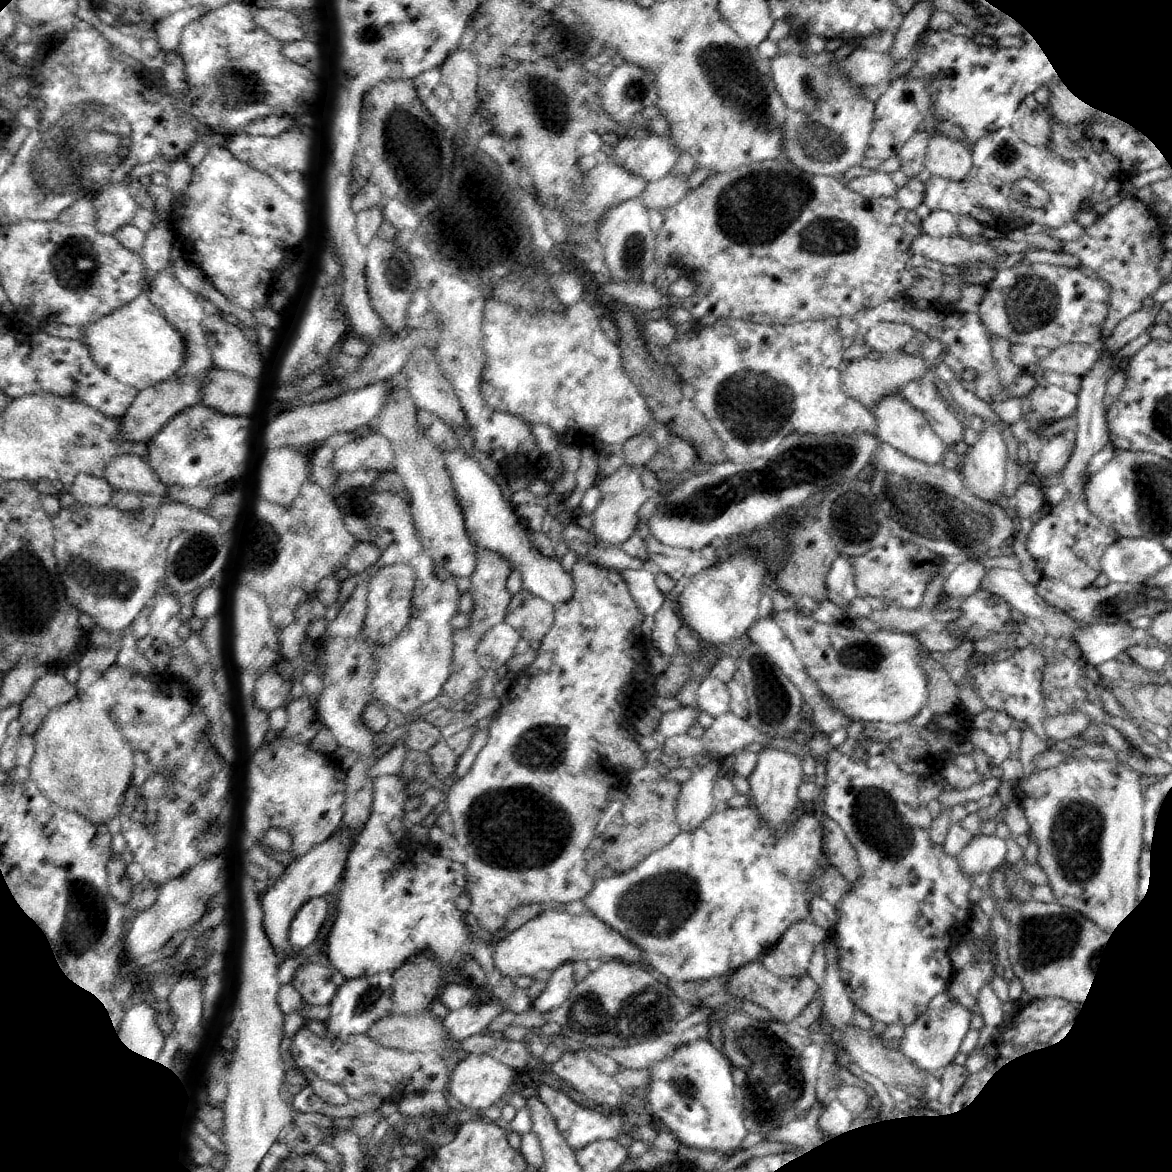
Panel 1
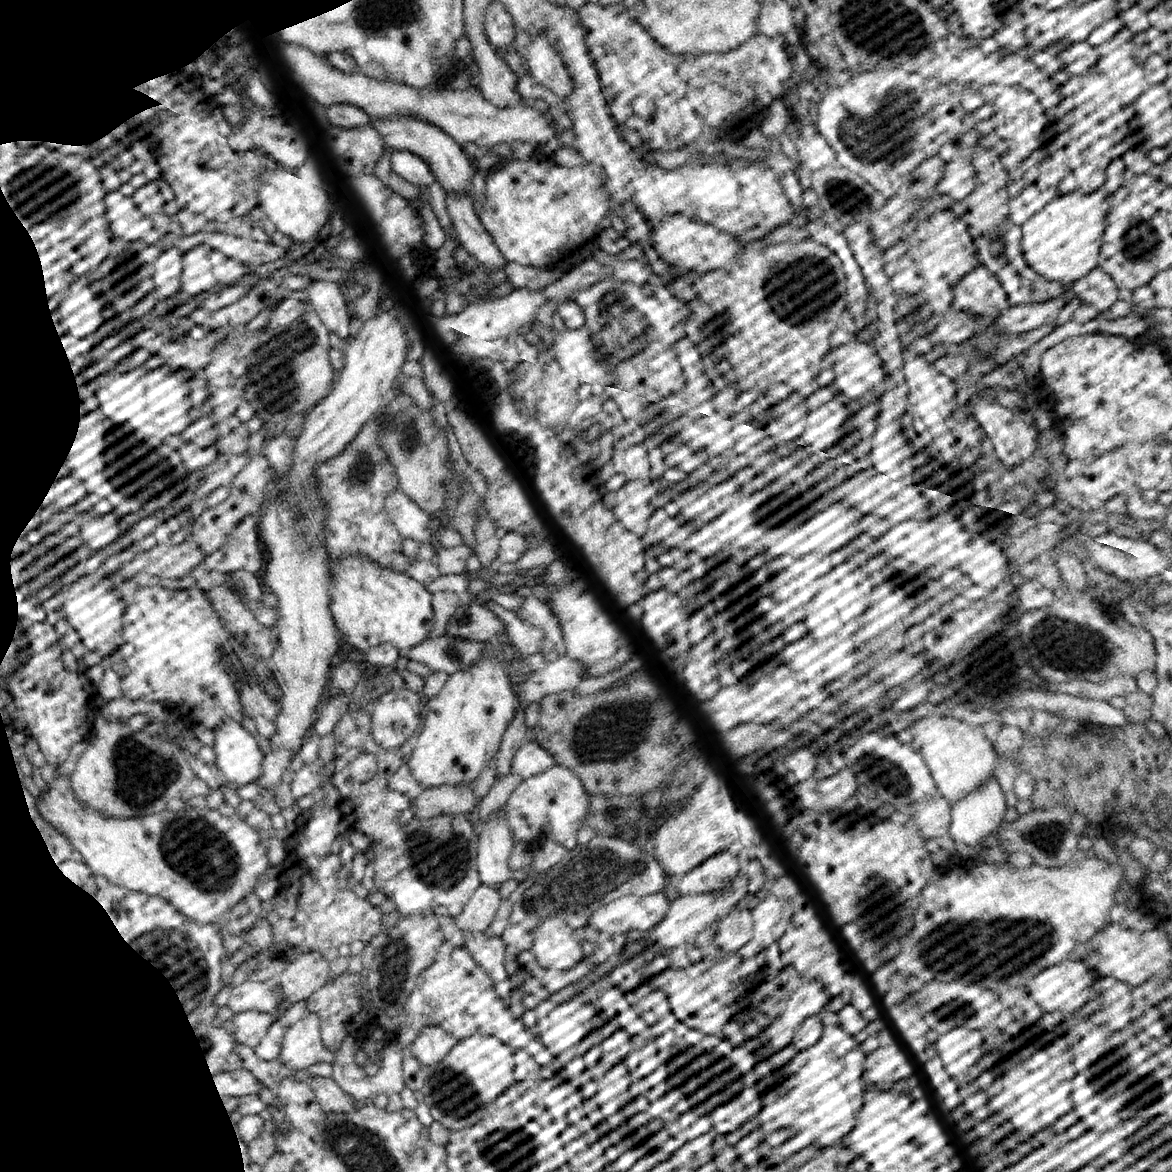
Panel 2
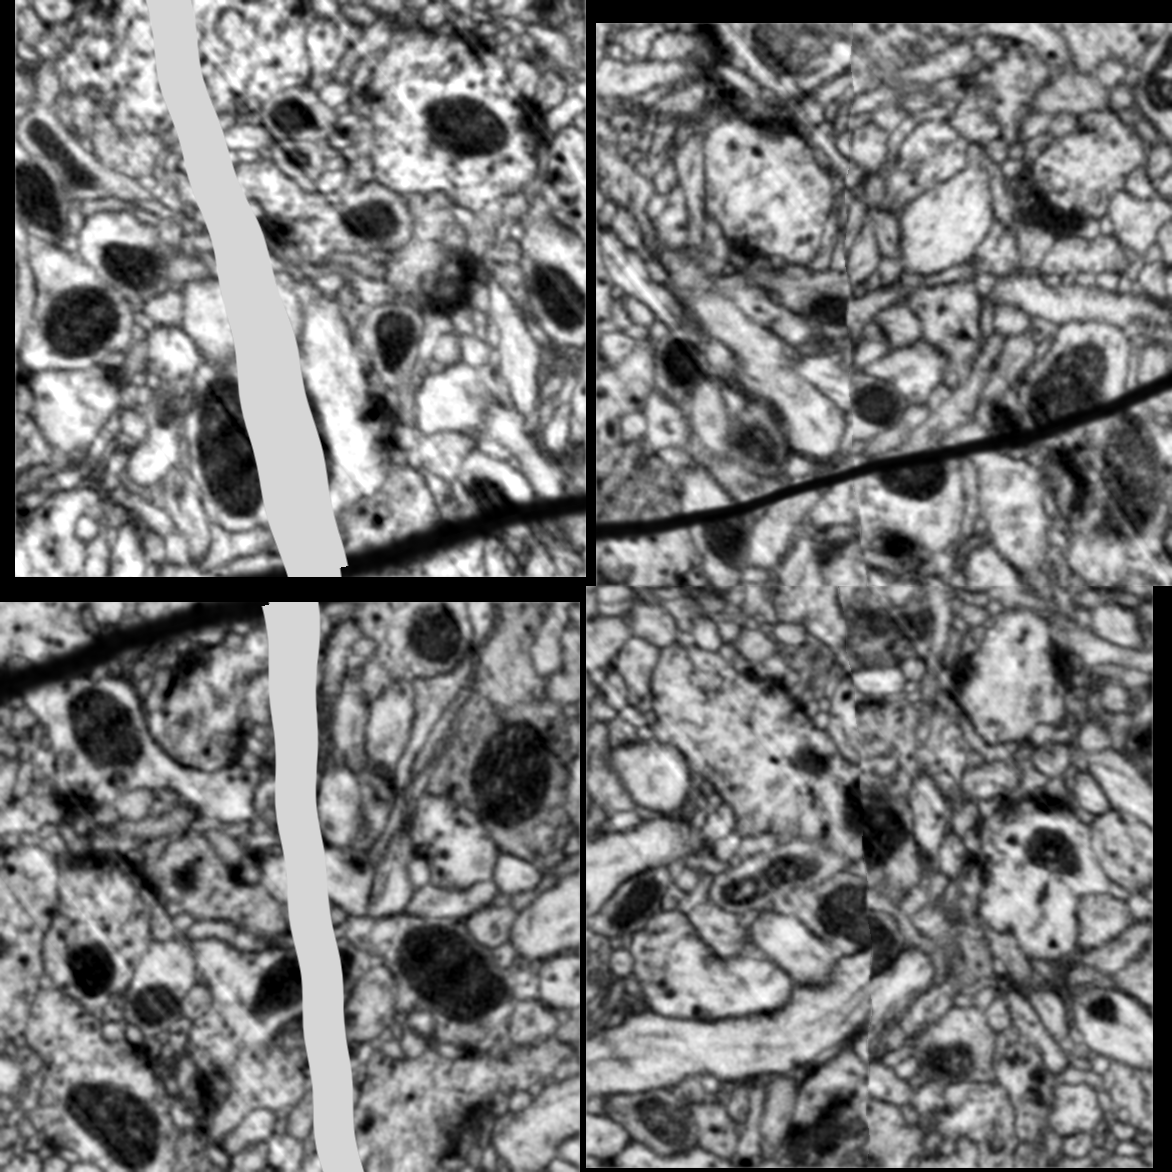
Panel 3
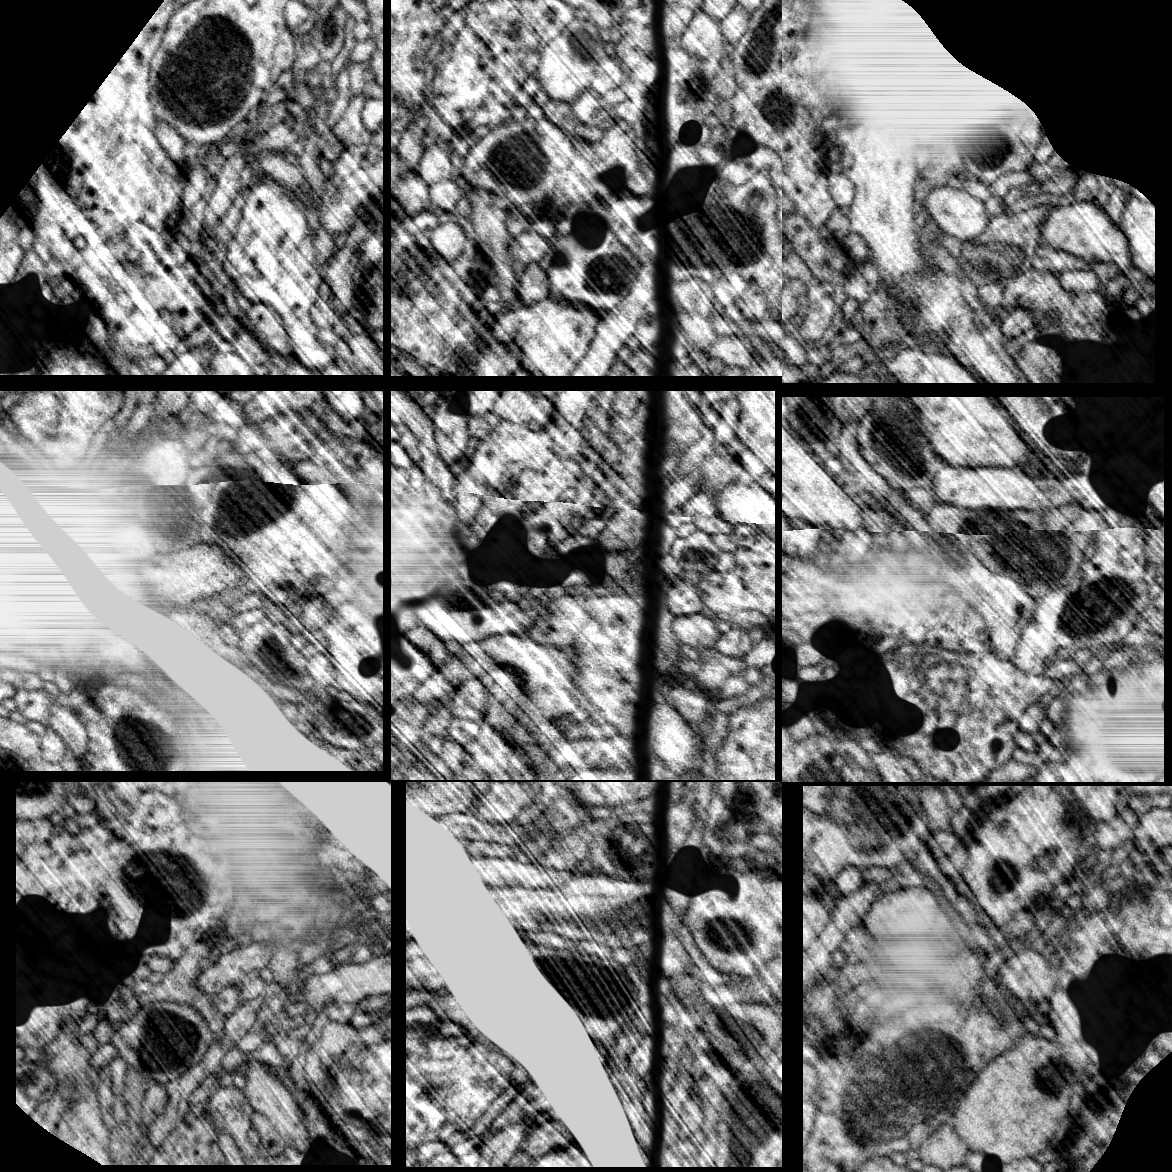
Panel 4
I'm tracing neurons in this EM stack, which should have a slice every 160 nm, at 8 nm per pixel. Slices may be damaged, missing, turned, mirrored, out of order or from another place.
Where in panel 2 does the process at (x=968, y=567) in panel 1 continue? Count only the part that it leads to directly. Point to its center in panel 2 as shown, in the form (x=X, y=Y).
(x=495, y=846)

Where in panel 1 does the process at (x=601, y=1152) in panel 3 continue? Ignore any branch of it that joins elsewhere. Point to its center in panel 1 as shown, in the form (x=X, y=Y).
(x=984, y=854)

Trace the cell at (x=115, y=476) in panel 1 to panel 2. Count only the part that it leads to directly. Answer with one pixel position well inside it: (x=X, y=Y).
(x=957, y=182)

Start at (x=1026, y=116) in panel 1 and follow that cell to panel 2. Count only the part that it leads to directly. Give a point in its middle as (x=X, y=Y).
(x=836, y=1161)

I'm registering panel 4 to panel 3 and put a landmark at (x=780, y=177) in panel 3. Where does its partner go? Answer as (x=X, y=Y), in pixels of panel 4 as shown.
(x=414, y=1107)

